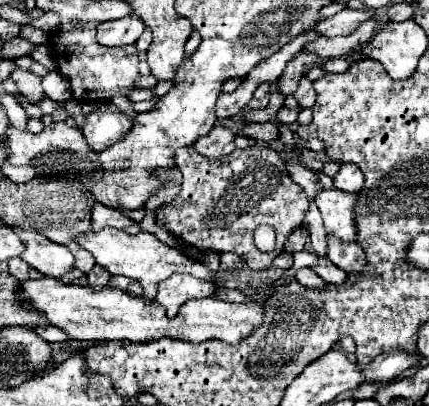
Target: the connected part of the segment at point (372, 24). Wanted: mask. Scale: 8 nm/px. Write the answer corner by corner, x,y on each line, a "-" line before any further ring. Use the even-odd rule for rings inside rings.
373,17
373,19
367,19
361,27
357,27
353,31
353,35
331,38
319,36
306,43
302,51
314,53
323,61
335,59
335,57
345,57
353,51
361,51
361,47
365,43
369,43
369,39
373,37
377,27
379,27
379,19

